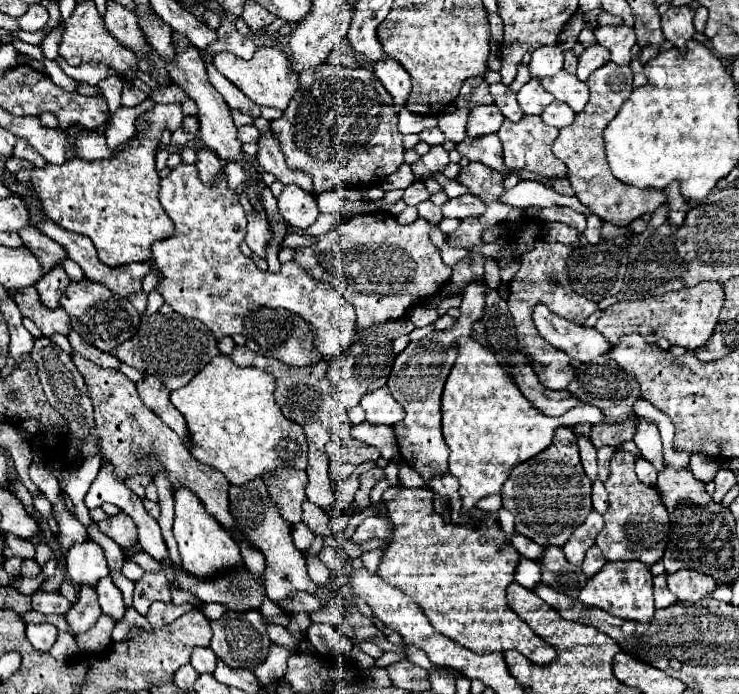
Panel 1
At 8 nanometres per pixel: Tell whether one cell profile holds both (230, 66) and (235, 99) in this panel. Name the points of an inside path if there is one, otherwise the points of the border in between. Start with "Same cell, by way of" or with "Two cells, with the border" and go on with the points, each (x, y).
Two cells, with the border (213, 56), (214, 67), (226, 79), (229, 79), (230, 83), (236, 85), (250, 101), (261, 107)

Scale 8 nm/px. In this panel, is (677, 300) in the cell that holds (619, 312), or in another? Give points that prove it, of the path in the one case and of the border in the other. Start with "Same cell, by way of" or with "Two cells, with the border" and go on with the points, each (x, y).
Same cell, by way of (648, 302)

